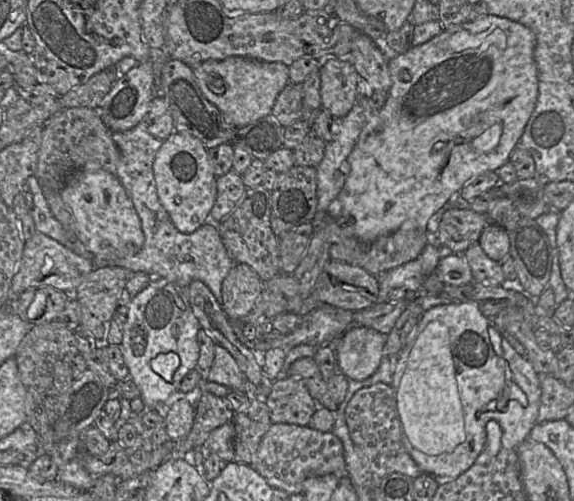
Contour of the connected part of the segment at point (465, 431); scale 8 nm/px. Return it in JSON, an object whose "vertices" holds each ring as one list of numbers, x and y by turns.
{"vertices":[[452,302,438,305,418,318,396,357,391,386,396,392,401,441,422,473,438,480,455,479,474,464,486,446,486,424,490,420,500,425,501,446,505,449,517,449,536,424,541,401,539,374,502,335,502,355,498,356,489,338,489,326,495,328,476,304]]}

